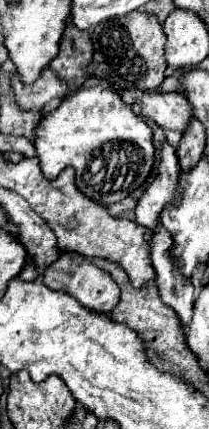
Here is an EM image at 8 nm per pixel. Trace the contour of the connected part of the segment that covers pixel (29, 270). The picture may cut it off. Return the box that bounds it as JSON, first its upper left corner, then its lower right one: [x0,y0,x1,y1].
[18,257,38,281]

